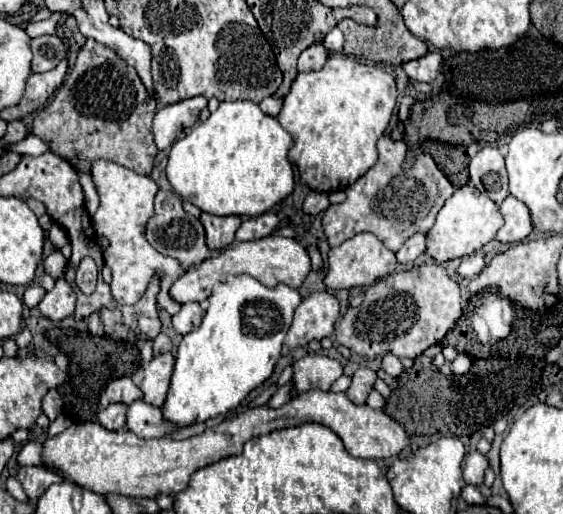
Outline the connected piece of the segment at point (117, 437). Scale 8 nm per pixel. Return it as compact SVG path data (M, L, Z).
M312 389L296 399L290 399L280 409L268 409L266 405L254 407L234 419L228 419L212 429L206 429L196 437L182 441L172 441L170 437L142 439L126 429L108 431L100 427L100 423L90 423L90 421L76 423L64 433L46 439L42 455L46 463L58 467L76 485L96 491L98 495L102 493L118 493L126 497L156 497L158 493L172 495L188 487L190 475L196 469L240 453L242 445L248 439L308 421L332 429L344 441L346 451L358 459L396 457L400 449L408 449L412 445L412 437L406 433L406 429L394 419L390 419L384 411L374 411L368 405L358 407L344 393Z

